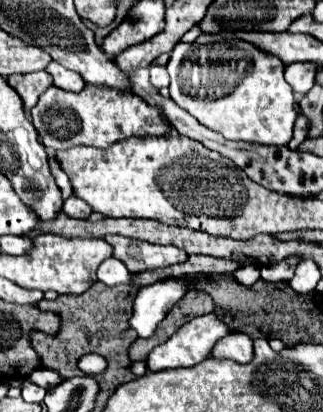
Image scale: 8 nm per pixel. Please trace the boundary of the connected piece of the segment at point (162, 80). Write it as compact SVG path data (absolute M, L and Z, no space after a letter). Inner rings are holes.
M153 65L153 67L149 67L149 73L151 73L151 85L153 87L161 89L161 87L169 85L169 75L167 75L167 69L165 67Z

